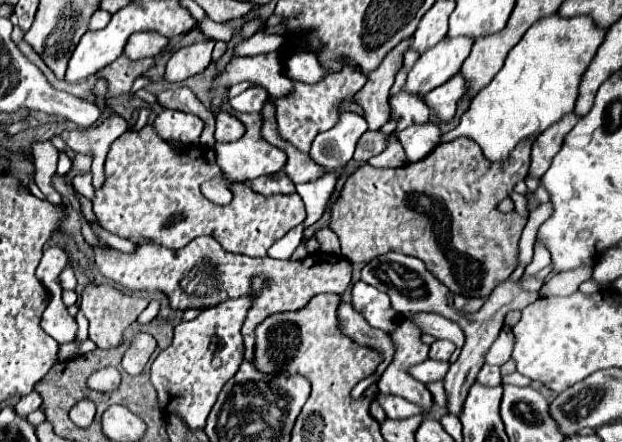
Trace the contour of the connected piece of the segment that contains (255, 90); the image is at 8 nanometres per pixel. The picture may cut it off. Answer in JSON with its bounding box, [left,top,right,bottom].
[228,85,268,113]

